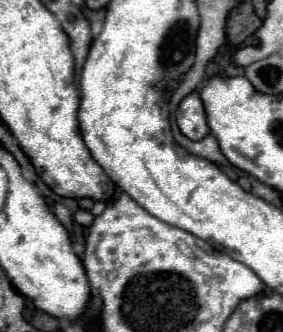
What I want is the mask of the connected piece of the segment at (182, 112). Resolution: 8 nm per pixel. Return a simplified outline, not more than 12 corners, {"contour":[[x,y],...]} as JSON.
{"contour":[[197,92],[181,100],[175,120],[181,134],[201,140],[209,134]]}

